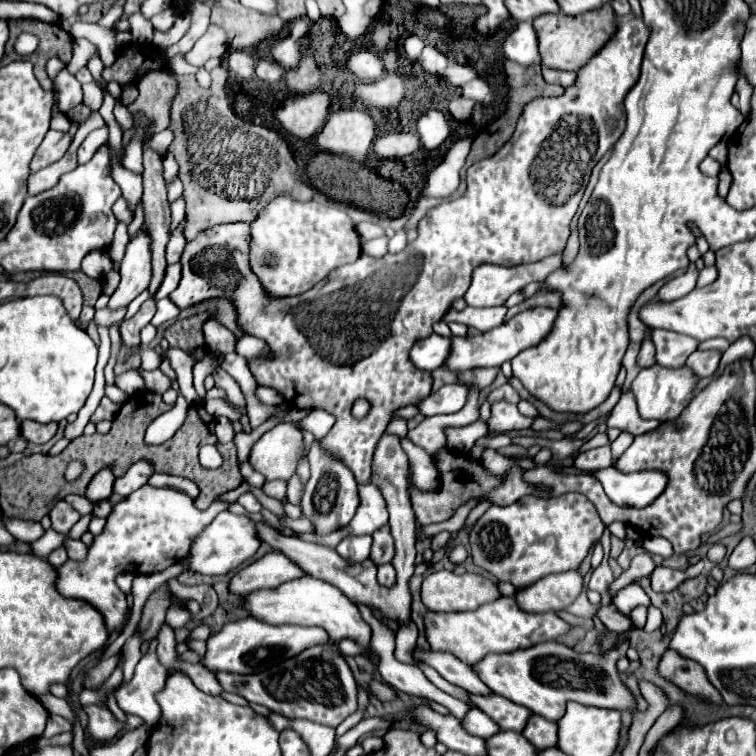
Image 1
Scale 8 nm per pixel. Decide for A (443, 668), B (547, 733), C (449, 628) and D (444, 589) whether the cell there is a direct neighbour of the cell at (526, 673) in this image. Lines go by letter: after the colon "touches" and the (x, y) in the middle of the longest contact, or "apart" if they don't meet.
A: touches (482, 679)
B: touches (545, 718)
C: touches (514, 650)
D: apart

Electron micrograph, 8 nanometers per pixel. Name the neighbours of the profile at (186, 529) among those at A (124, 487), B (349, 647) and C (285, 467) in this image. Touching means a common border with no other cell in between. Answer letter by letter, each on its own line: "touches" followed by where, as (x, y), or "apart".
A: touches (136, 490)
B: apart
C: apart

